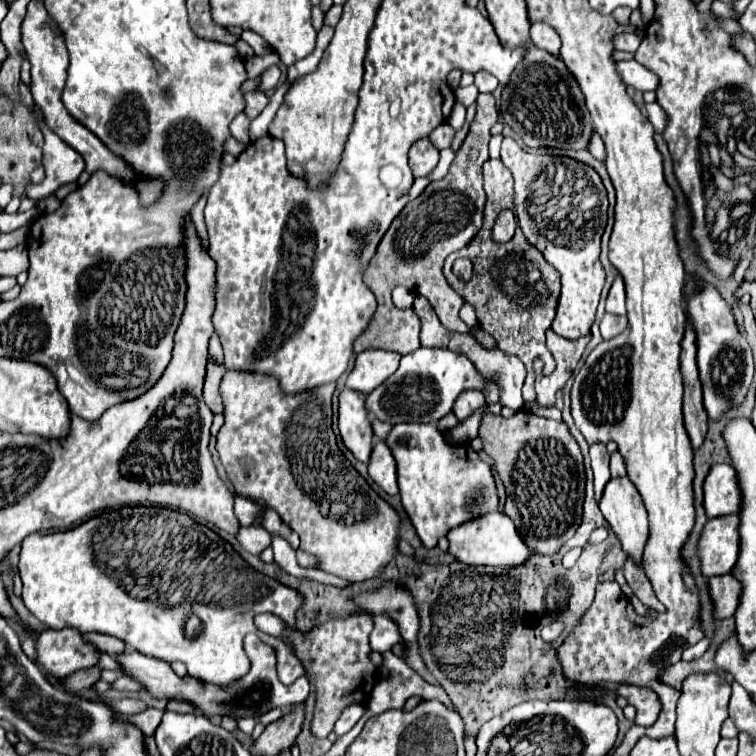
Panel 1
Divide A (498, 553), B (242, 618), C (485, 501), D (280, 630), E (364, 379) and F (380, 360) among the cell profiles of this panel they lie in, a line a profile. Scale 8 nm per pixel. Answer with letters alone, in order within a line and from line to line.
A
B
C
D
E F

